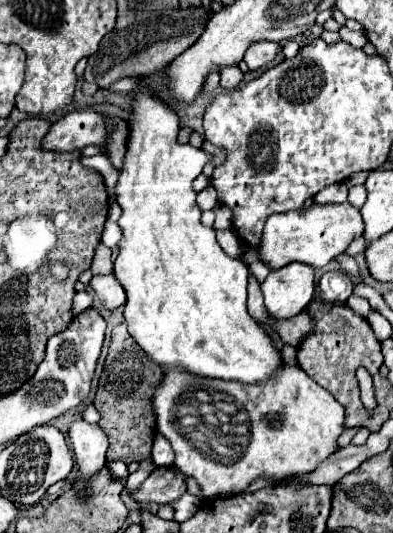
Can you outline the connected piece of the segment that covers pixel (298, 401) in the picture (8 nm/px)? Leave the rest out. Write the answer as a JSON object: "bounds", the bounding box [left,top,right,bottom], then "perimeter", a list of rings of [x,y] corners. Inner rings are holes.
{"bounds":[154,364,346,500],"perimeter":[[[284,364],[270,382],[260,386],[198,378],[180,368],[172,368],[164,374],[154,394],[154,412],[158,418],[158,432],[170,440],[174,450],[172,466],[198,482],[204,500],[244,494],[258,478],[280,484],[310,474],[320,462],[338,452],[338,438],[346,430],[344,406],[302,368],[292,368],[288,364]]]}

